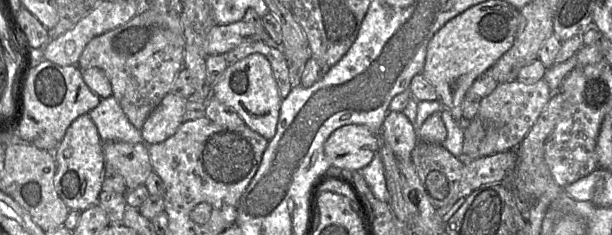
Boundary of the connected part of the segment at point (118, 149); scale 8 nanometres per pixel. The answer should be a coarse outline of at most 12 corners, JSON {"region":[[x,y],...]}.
{"region":[[102,142],[105,165],[124,178],[128,190],[153,171],[149,146]]}

